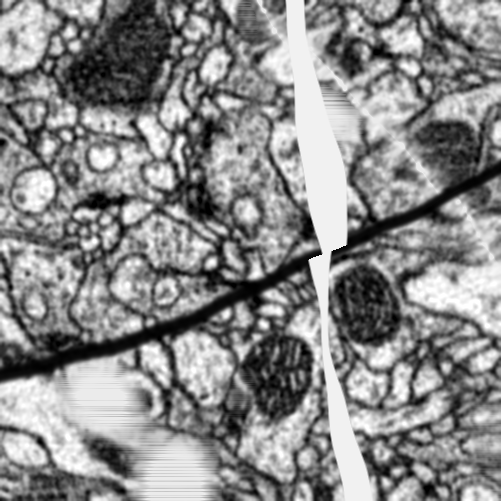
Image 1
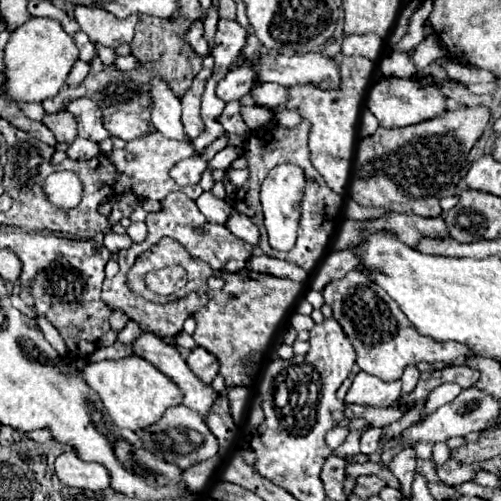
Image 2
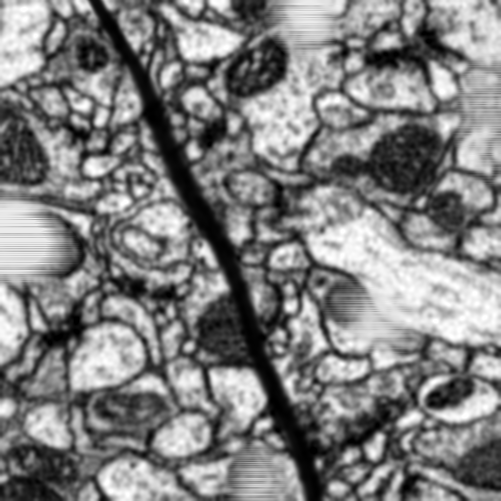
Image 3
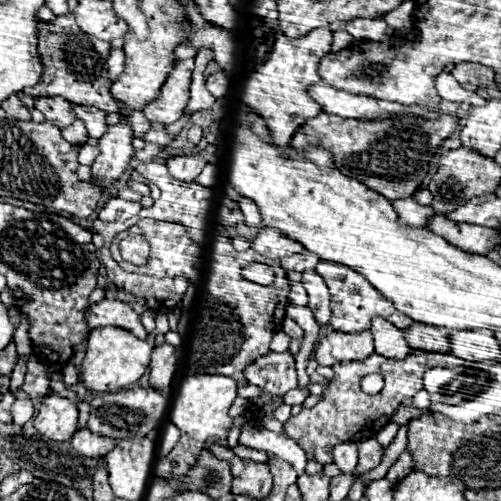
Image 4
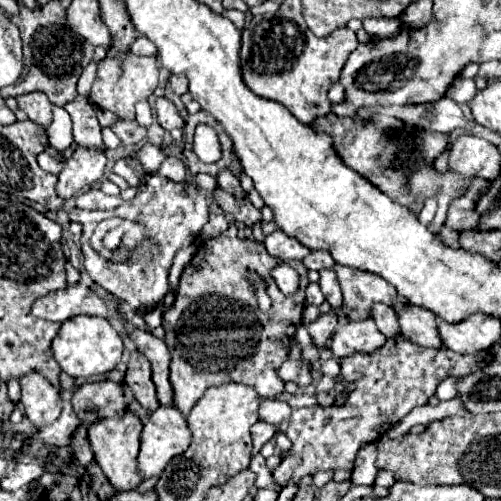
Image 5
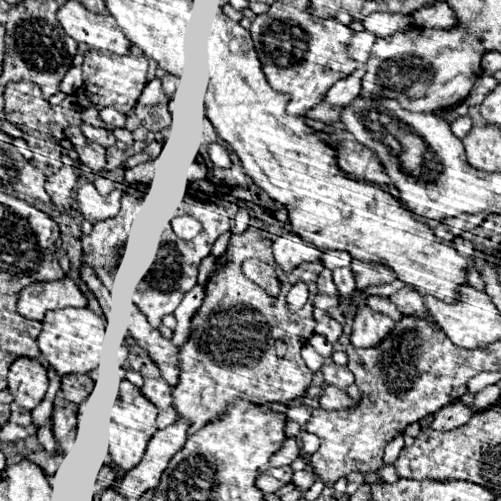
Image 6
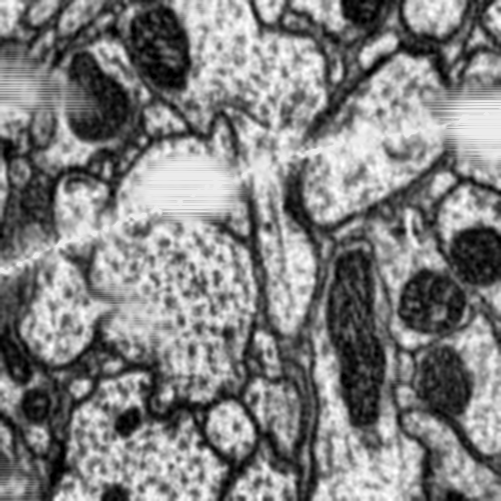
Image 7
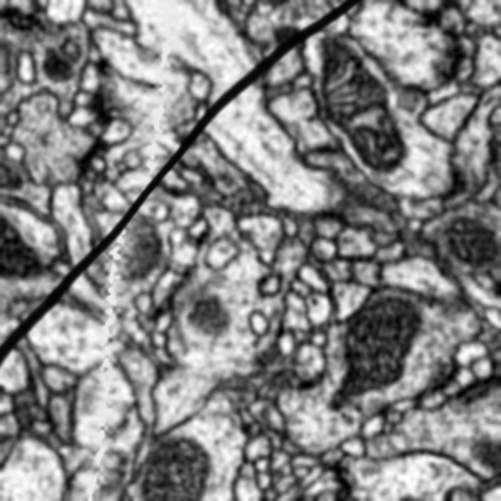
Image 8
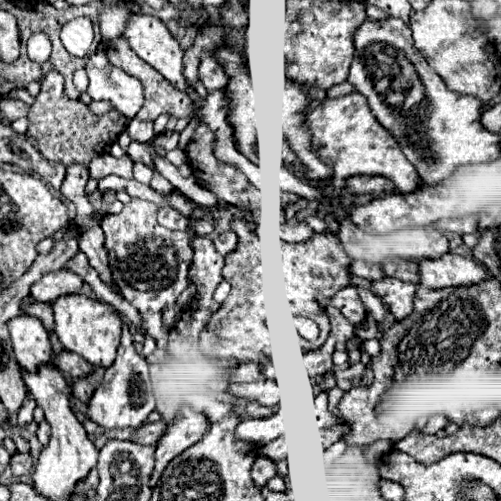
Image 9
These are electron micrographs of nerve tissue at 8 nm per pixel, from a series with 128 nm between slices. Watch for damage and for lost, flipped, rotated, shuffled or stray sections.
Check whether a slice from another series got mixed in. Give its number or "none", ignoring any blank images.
7

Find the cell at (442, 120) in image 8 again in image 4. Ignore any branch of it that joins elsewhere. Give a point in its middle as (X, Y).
(464, 174)

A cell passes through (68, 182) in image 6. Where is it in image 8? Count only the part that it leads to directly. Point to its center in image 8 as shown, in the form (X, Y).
(67, 204)

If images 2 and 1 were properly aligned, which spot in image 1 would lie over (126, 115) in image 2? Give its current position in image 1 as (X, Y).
(95, 107)

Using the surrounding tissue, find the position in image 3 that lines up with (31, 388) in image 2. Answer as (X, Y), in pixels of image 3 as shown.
(10, 355)

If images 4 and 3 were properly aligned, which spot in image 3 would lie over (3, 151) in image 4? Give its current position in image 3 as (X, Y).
(0, 143)

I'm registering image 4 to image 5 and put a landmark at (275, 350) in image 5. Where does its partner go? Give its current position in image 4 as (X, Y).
(258, 347)

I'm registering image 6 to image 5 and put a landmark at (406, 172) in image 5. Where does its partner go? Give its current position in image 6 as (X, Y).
(427, 176)

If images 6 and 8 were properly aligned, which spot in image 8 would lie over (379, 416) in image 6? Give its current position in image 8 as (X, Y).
(353, 399)

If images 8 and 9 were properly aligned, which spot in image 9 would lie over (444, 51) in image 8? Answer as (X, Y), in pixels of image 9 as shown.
(499, 63)

